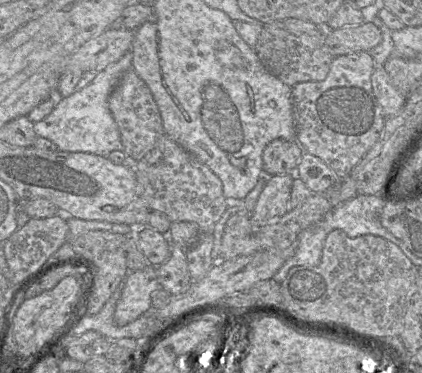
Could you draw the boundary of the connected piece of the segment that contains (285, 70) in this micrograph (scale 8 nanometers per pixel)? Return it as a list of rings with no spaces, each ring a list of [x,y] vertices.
[[[287,18],[262,26],[255,51],[270,73],[290,87],[301,82],[326,79],[334,57],[329,52],[326,36],[318,25],[297,18]]]

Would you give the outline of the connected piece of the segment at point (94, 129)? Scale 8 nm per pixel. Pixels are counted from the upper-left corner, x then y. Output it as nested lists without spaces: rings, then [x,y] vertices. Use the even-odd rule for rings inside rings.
[[[132,51],[125,53],[117,62],[97,73],[95,79],[80,91],[66,98],[58,97],[52,112],[34,123],[37,137],[49,139],[60,151],[84,152],[107,157],[112,151],[123,151],[118,126],[109,110],[108,99],[123,74],[132,69]]]

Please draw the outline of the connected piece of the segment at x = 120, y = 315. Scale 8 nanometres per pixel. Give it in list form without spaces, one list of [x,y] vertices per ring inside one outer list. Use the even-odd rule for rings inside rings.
[[[149,264],[143,270],[128,272],[116,304],[114,323],[125,326],[142,316],[151,308],[151,296],[159,288],[157,267]]]

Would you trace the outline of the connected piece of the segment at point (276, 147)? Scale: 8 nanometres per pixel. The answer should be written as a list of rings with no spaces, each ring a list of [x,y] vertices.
[[[275,139],[263,151],[263,170],[271,176],[295,174],[303,154],[296,140]]]

